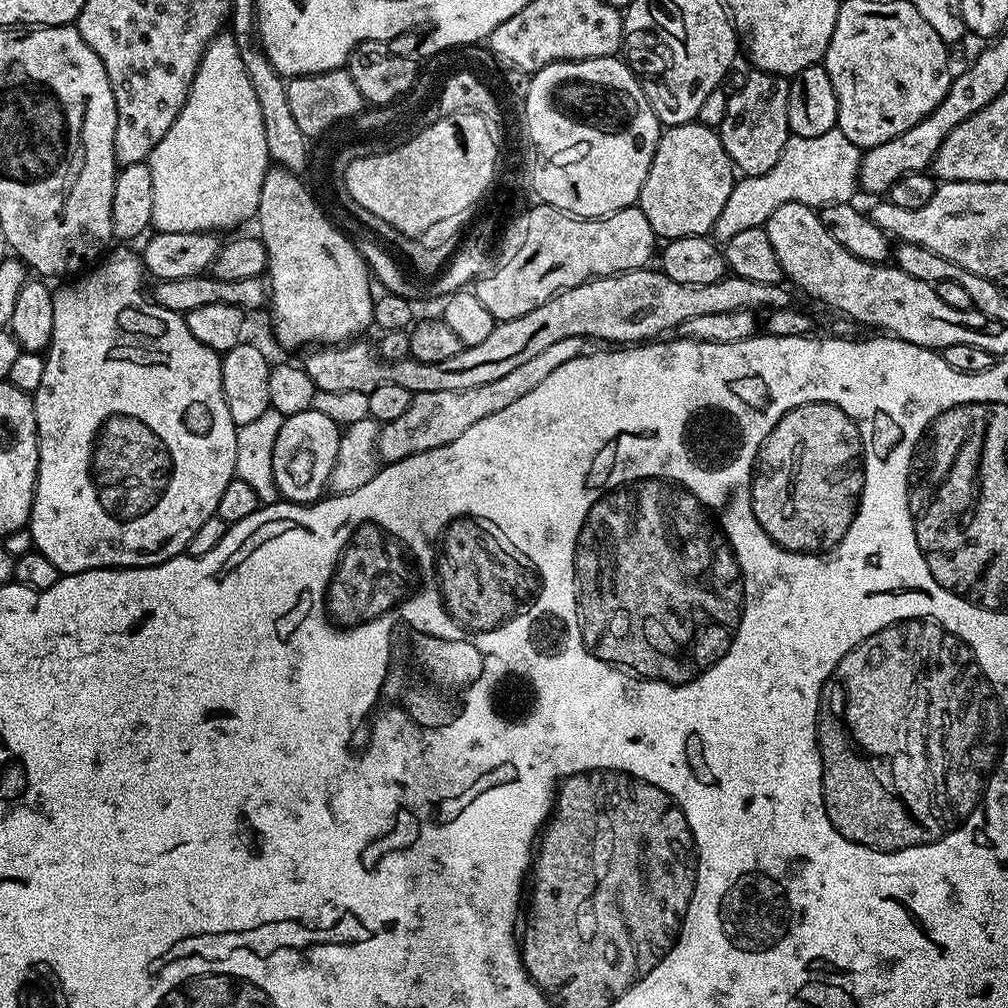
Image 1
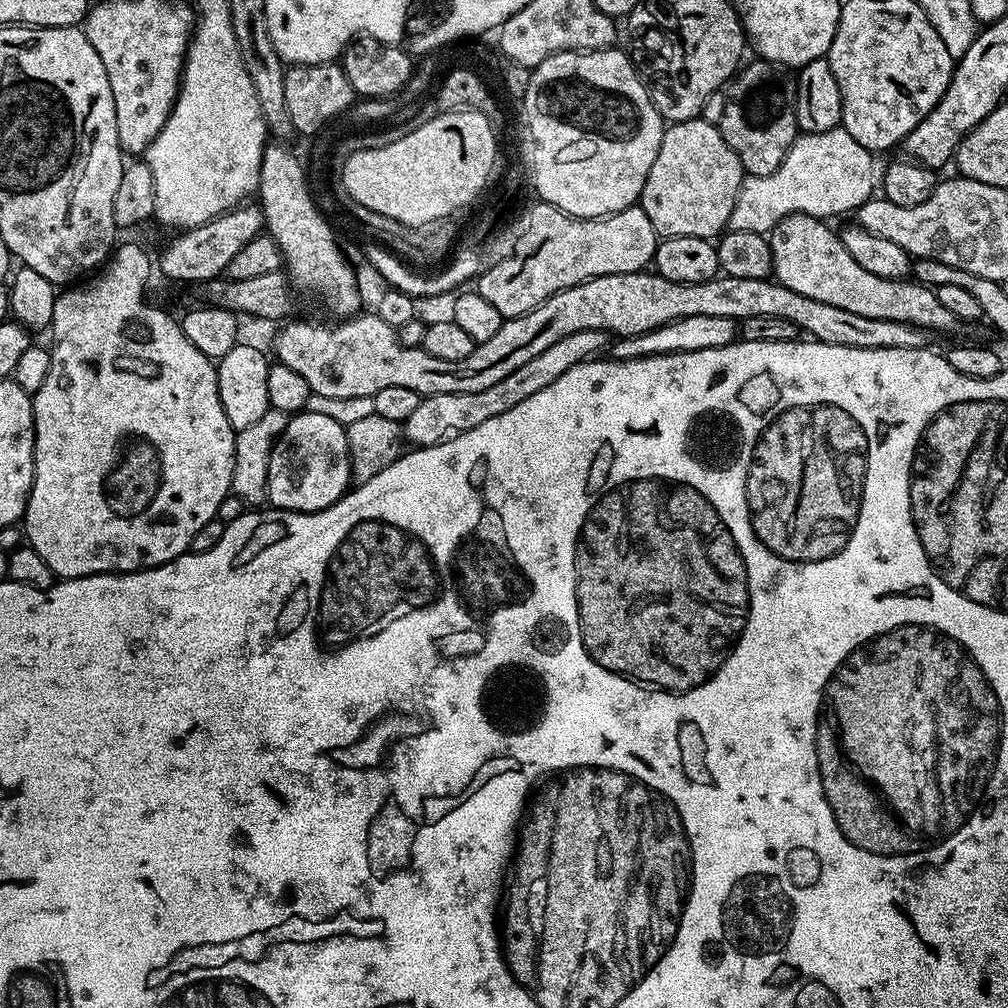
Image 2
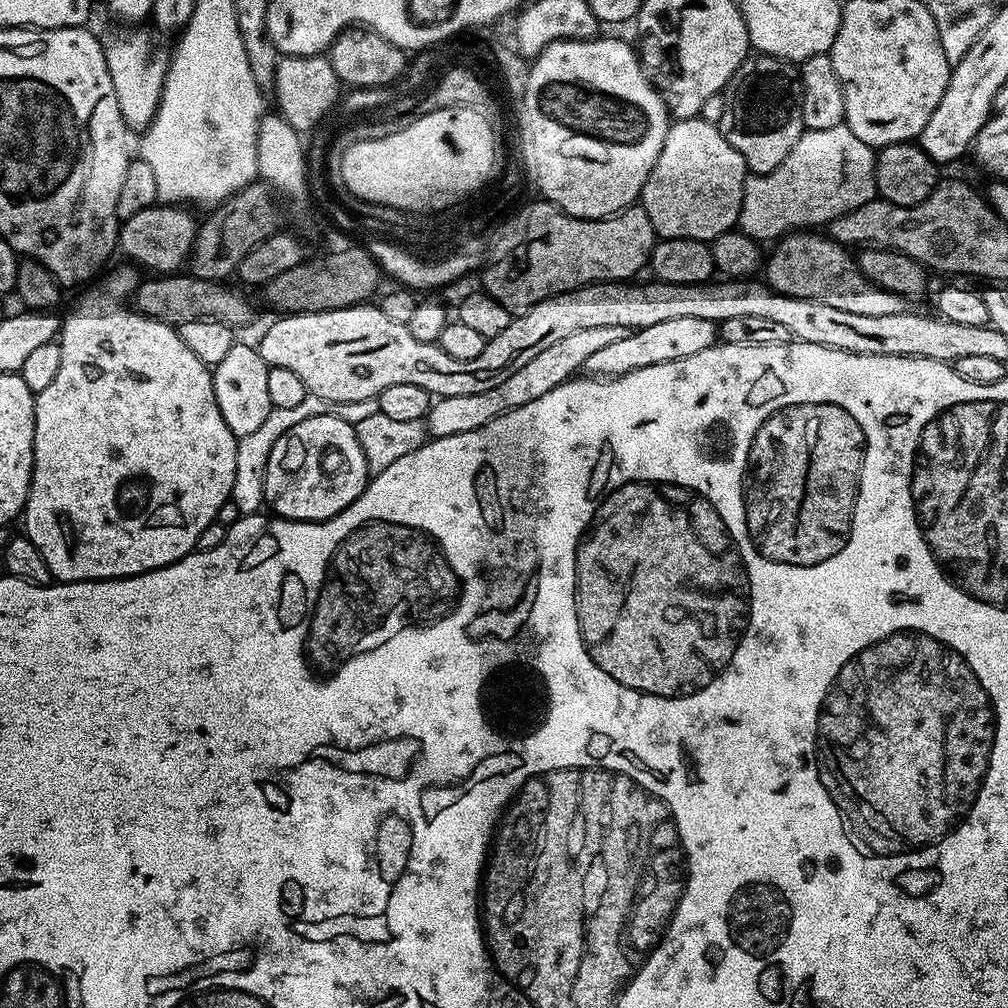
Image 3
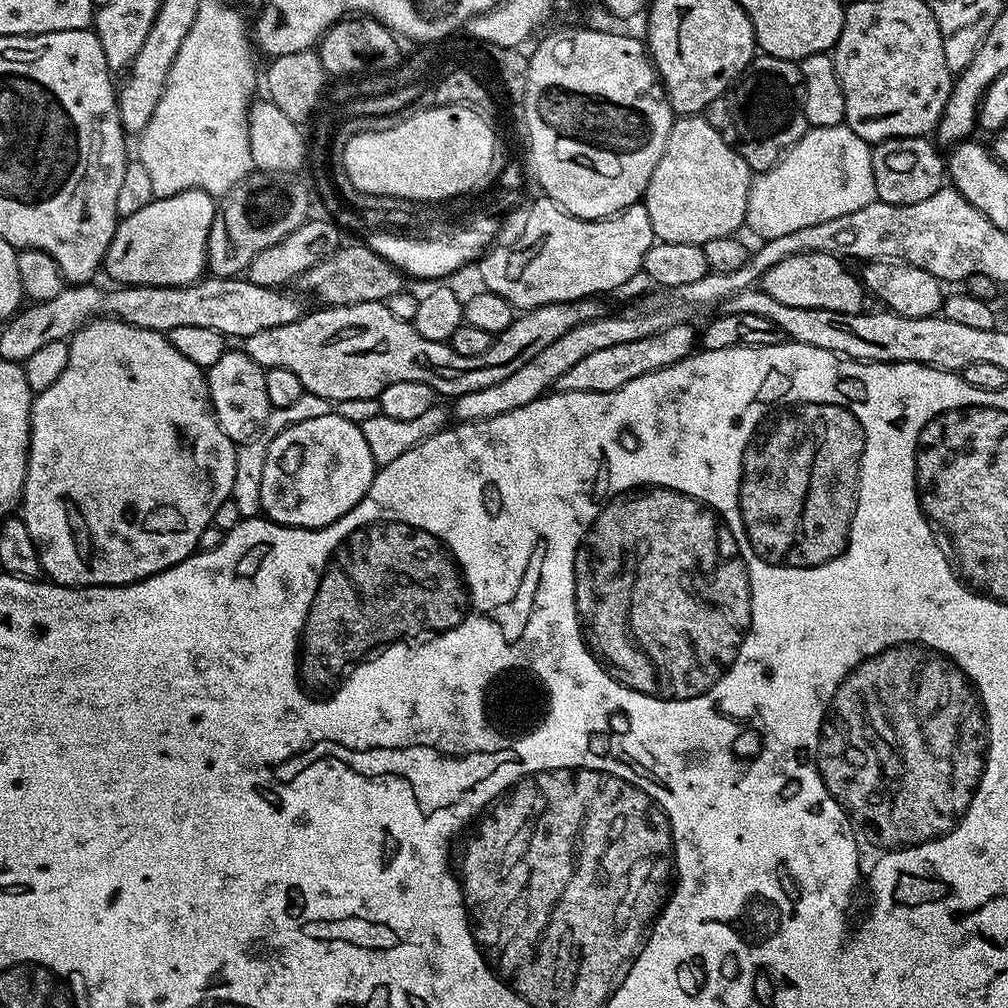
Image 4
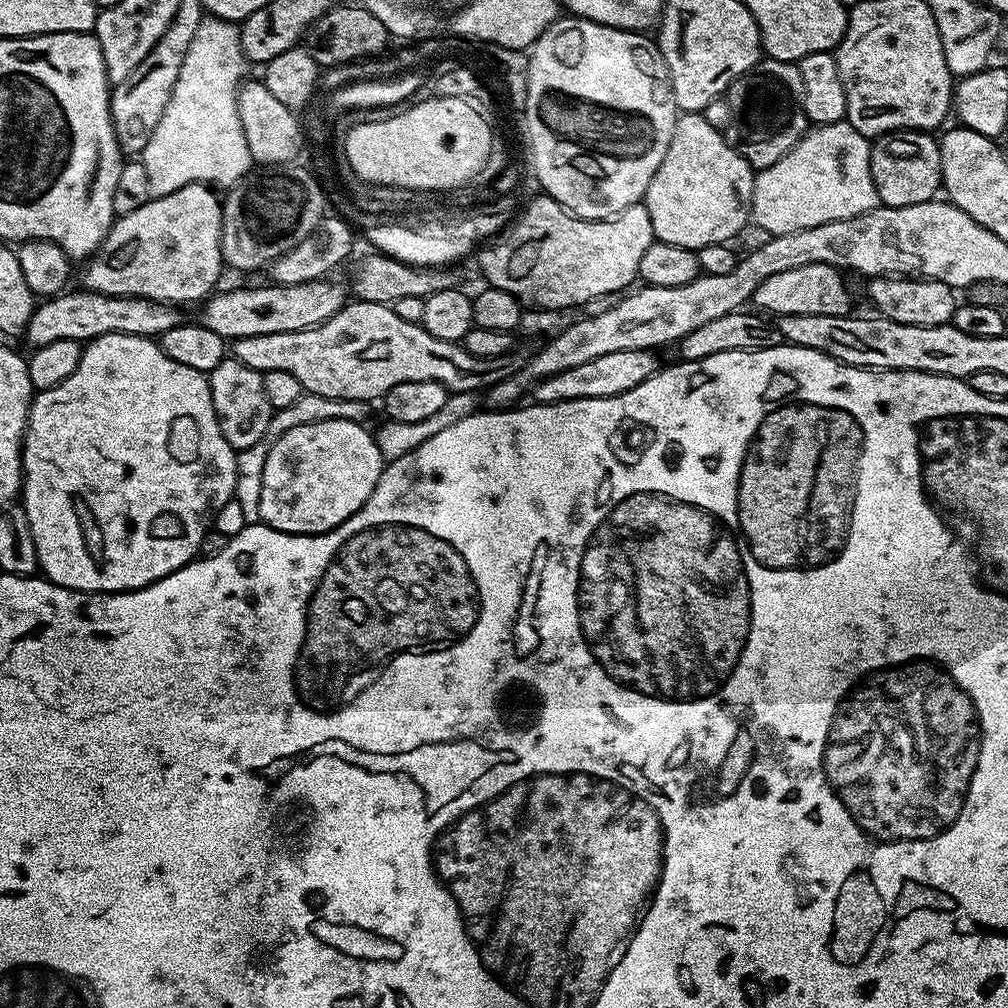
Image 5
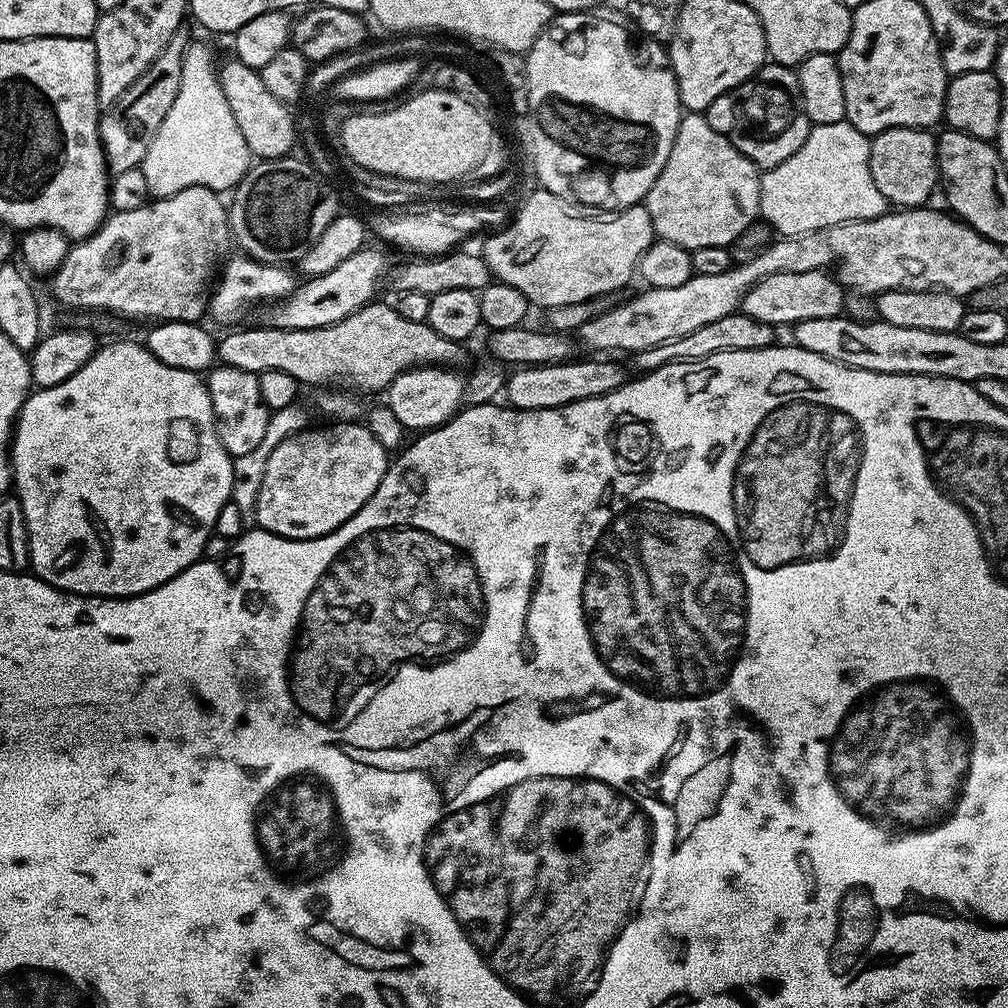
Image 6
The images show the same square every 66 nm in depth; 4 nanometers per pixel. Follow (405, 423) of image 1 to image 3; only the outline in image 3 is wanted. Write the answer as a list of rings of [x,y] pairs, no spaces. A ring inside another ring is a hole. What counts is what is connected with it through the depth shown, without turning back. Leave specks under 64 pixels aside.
[[[593,326],[587,330],[577,330],[575,334],[562,338],[562,342],[546,346],[546,350],[541,350],[535,358],[530,358],[530,362],[526,362],[522,370],[514,370],[514,374],[510,374],[506,382],[498,382],[498,386],[490,386],[490,390],[482,390],[482,394],[439,397],[428,410],[427,431],[433,437],[437,437],[466,434],[466,430],[478,430],[478,426],[486,426],[486,422],[518,406],[526,406],[526,402],[534,402],[534,398],[542,398],[542,394],[554,390],[554,386],[573,379],[583,369],[590,354],[603,350],[605,346],[611,346],[617,338],[626,338],[628,331],[629,329],[622,326]]]

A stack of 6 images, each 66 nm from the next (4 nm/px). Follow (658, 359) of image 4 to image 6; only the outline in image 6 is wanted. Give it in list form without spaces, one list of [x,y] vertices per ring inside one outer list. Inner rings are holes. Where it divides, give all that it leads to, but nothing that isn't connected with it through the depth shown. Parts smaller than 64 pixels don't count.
[[[588,358],[592,360],[569,359],[563,364],[538,364],[520,366],[507,377],[503,395],[508,395],[507,403],[522,410],[550,410],[566,406],[570,402],[582,402],[586,398],[598,398],[610,394],[626,382],[624,368],[615,364],[612,358]]]

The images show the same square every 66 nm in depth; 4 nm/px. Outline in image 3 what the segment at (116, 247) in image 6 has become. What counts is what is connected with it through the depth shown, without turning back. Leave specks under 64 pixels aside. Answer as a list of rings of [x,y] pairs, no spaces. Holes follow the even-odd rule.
[[[153,206],[123,221],[118,237],[118,248],[129,256],[133,265],[141,269],[153,268],[156,274],[176,274],[185,267],[196,240],[198,220],[184,206]]]

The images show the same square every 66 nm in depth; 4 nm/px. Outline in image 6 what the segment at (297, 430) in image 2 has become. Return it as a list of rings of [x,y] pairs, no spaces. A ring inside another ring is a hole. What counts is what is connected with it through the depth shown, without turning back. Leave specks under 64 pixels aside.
[[[332,422],[329,428],[309,427],[276,447],[266,462],[266,478],[258,490],[255,523],[265,532],[285,536],[287,540],[313,540],[342,526],[378,490],[390,463],[384,444],[360,422]]]

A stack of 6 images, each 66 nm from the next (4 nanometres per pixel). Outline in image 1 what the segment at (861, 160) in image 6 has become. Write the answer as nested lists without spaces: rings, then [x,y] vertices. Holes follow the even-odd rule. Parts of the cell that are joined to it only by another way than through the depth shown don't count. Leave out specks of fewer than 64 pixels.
[[[839,130],[818,134],[818,138],[789,135],[782,158],[774,162],[774,170],[766,170],[761,176],[744,176],[733,184],[726,206],[718,214],[715,239],[723,242],[741,230],[764,228],[770,214],[786,202],[802,202],[817,210],[830,204],[849,203],[858,192],[861,155],[861,149]]]

